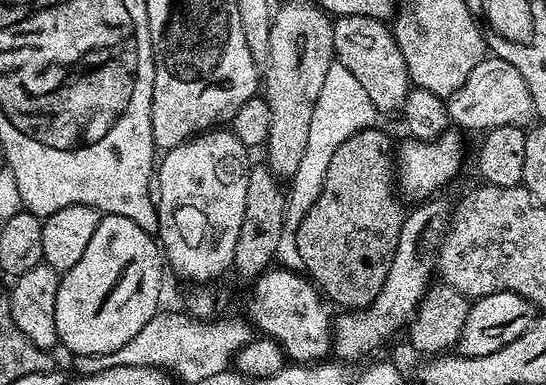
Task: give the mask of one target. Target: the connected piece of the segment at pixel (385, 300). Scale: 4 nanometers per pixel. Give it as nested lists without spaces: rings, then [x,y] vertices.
[[[426,204],[419,210],[414,210],[405,215],[402,219],[402,227],[400,228],[400,240],[396,244],[396,256],[392,256],[392,268],[388,272],[388,276],[384,280],[384,288],[380,292],[380,296],[376,296],[376,300],[370,306],[366,306],[362,310],[347,310],[339,313],[332,322],[332,354],[335,359],[341,360],[346,364],[355,364],[361,358],[366,358],[373,352],[377,346],[382,346],[398,329],[405,327],[410,318],[413,317],[414,311],[417,309],[419,302],[425,297],[426,291],[432,285],[432,275],[436,270],[436,243],[440,238],[440,230],[434,227],[434,214],[426,207]]]

